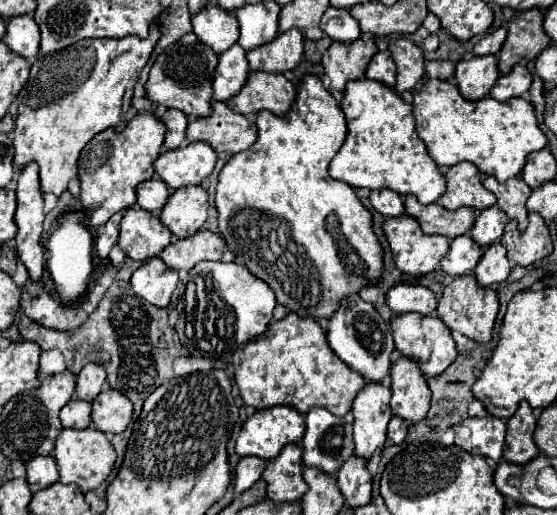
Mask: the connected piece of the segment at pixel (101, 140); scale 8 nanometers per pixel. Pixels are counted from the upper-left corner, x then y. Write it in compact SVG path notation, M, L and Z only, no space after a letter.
M139 113L135 115L123 131L105 129L85 149L79 157L79 181L81 181L81 203L87 213L87 221L93 227L101 227L109 221L117 211L125 211L135 205L135 187L141 181L149 181L153 177L153 161L161 153L165 135L165 125L151 115Z

